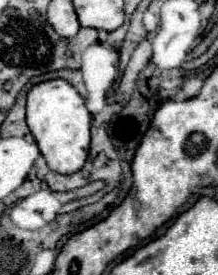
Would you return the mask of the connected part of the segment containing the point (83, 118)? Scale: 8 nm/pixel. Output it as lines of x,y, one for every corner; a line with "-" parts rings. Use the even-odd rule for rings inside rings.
62,78
40,82
28,92
26,106
28,128
46,164
50,166
50,170
58,174
74,174
82,170
82,166
86,164
90,148
90,120
92,116
86,110
82,96
74,90
72,84
68,84

